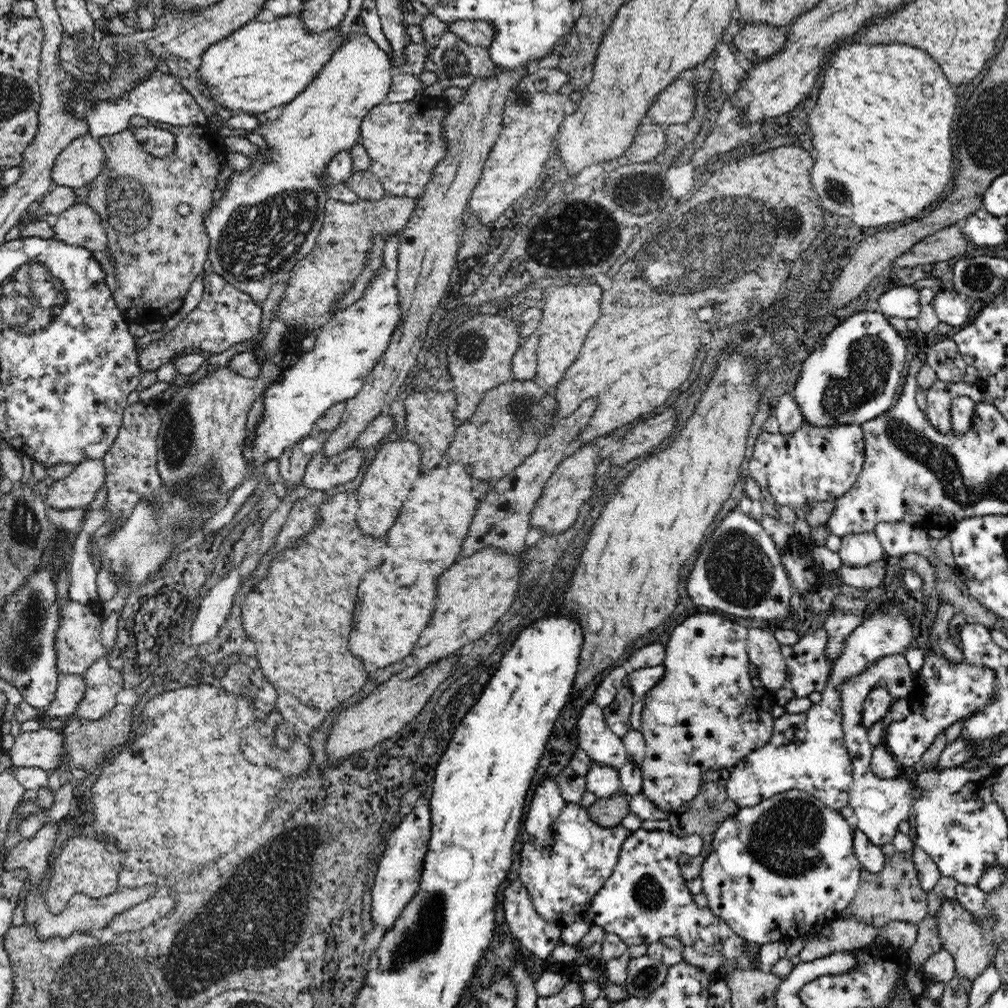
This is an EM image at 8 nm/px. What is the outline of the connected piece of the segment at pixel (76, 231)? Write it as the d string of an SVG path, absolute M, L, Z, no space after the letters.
M86 203L64 210L52 229L59 241L80 245L91 251L105 251L108 244L106 229L100 223L100 215Z

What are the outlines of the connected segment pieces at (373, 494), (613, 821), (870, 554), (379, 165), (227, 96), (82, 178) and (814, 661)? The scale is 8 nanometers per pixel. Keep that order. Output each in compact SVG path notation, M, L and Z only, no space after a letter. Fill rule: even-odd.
M408 440L389 441L382 445L372 463L364 472L363 480L355 492L360 502L358 526L364 534L370 536L384 536L388 534L390 526L396 522L400 508L404 506L404 500L408 498L414 480L422 474L420 470L421 450L420 447Z
M619 792L608 798L597 798L587 811L590 820L604 828L618 826L630 813L629 796Z
M874 532L848 534L841 537L838 552L844 567L864 567L885 561L885 551Z
M419 95L404 102L383 102L364 116L358 143L368 151L368 170L380 179L387 194L414 199L426 190L436 164L448 152L442 120L446 118L450 107L442 96L432 99Z
M299 13L276 17L272 22L251 21L232 32L228 38L212 44L204 52L199 68L200 82L207 86L204 95L232 112L256 115L272 113L296 99L318 77L332 54L348 40L338 26L315 33L306 31L306 25Z
M86 134L62 150L52 168L52 184L80 188L90 183L106 166L106 153L99 140Z
M826 628L799 636L796 644L781 645L781 654L789 670L788 685L797 698L807 698L812 692L826 688L835 660L826 656L828 633Z

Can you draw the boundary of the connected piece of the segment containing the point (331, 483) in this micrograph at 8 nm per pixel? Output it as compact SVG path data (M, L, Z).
M352 447L336 456L326 456L322 450L314 453L306 464L302 484L318 493L334 489L338 484L354 480L364 468L364 451Z

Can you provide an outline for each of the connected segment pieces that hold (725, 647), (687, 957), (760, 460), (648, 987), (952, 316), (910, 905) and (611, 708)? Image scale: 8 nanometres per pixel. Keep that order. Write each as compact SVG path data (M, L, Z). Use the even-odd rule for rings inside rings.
M715 612L690 614L684 622L674 628L665 645L666 658L664 658L664 678L654 686L654 689L644 696L644 706L641 711L640 732L643 734L646 743L646 752L640 764L643 778L641 792L644 796L660 810L671 812L673 809L682 807L685 802L692 800L700 790L701 775L704 771L719 771L720 769L731 770L735 764L748 756L752 751L767 745L773 733L774 717L772 717L772 707L776 705L774 692L765 687L756 689L750 677L750 659L747 653L748 629L736 622L723 618L721 614Z
M638 829L630 833L624 840L620 857L614 872L606 884L598 890L588 908L588 921L601 926L604 931L617 934L624 942L632 944L645 944L663 941L681 951L683 960L698 966L715 978L724 979L724 972L732 968L754 969L750 957L750 945L744 947L744 938L738 936L728 924L714 915L708 907L700 908L693 899L687 887L687 880L682 876L678 858L689 856L699 858L704 848L704 840L698 834L689 834L684 838L678 836L674 830L654 829L647 831Z
M807 422L792 434L763 431L758 435L745 474L760 485L764 500L788 505L805 521L806 506L812 506L812 502L834 502L854 486L865 461L863 434L858 424L824 428Z
M648 953L631 958L625 984L629 996L645 997L655 991L665 981L668 968L666 964L655 960Z
M938 290L938 292L933 293L931 303L940 322L946 322L955 329L966 326L975 309L967 302L966 297L958 292L953 292L953 290L952 292Z
M896 851L892 857L886 857L879 874L872 874L864 868L860 870L860 886L854 894L854 900L847 904L846 910L838 918L854 915L874 929L894 920L914 924L922 922L922 918L927 916L927 891L920 884L911 854L912 851Z
M624 682L623 688L616 694L614 702L603 708L605 721L620 738L631 729L630 712L632 712L632 704L635 700L634 693Z

